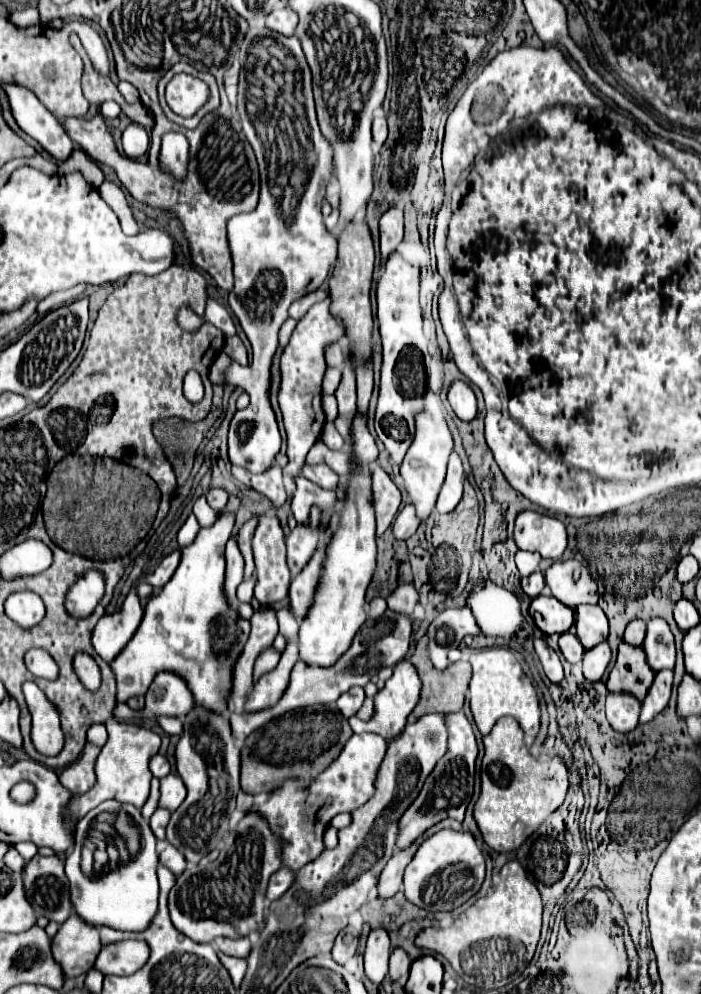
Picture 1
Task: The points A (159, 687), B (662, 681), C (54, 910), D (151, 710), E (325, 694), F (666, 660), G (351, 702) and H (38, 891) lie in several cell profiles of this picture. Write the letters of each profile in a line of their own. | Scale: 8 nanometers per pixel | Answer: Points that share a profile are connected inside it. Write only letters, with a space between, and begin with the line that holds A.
A D
B
C H
E
F
G

